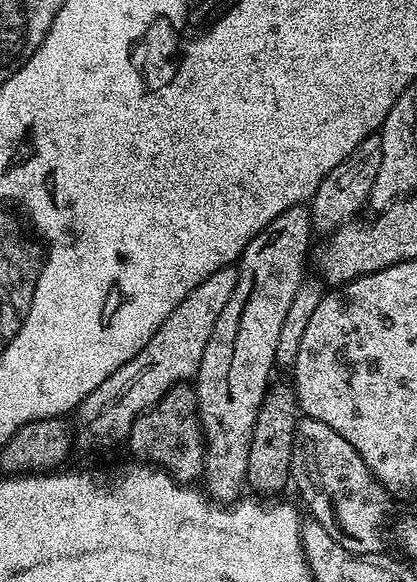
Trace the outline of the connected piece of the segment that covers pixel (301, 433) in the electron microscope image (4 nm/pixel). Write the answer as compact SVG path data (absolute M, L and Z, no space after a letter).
M306 416L300 417L295 426L290 468L292 485L295 484L304 504L311 512L310 517L317 520L344 549L357 555L376 555L383 550L381 548L385 542L385 536L387 540L387 523L391 518L389 514L391 503L393 503L392 497L374 478L370 468L363 462L363 458L359 457L359 452L345 438L340 437L325 422Z

